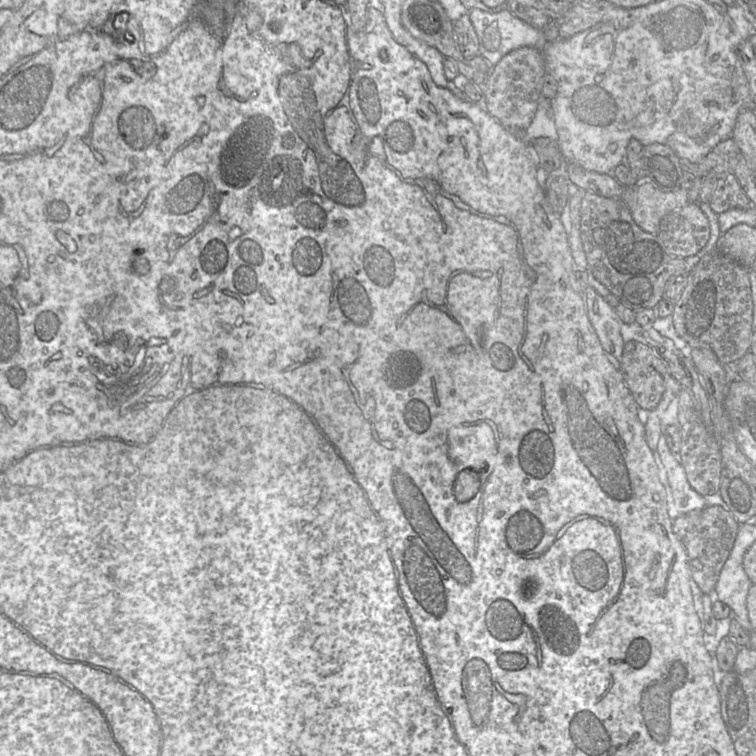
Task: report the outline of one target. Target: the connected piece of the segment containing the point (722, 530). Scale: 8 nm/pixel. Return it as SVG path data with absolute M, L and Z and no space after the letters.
M708 505L673 520L672 529L687 554L690 575L704 595L711 594L716 599L715 586L732 551L739 527L740 523L721 505Z

